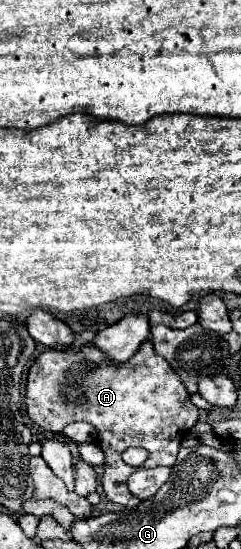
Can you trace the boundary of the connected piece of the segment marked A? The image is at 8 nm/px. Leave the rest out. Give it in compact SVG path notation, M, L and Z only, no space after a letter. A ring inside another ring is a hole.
M146 340L142 344L142 348L128 362L122 362L122 364L112 364L104 356L102 350L98 350L96 346L90 346L90 344L80 346L80 348L70 346L68 350L46 350L36 358L36 362L28 370L24 402L26 402L26 414L30 416L30 420L44 430L60 432L60 430L64 430L66 424L76 422L76 420L88 422L98 430L98 446L102 448L102 452L106 456L104 474L102 474L102 490L110 502L122 504L126 508L138 506L140 500L136 496L132 496L126 486L128 476L131 476L136 468L122 462L120 454L130 446L142 446L150 452L150 458L146 460L146 464L140 467L152 469L154 466L172 466L176 460L176 454L180 450L182 436L188 434L190 428L198 422L198 408L190 402L190 394L186 392L186 388L182 388L182 382L178 380L178 374L174 374L170 364L166 364L166 360L162 360L162 356L158 356L154 352L150 340ZM62 384L82 386L84 400L80 402L80 406L72 404L72 402L64 402L62 392L60 392Z

